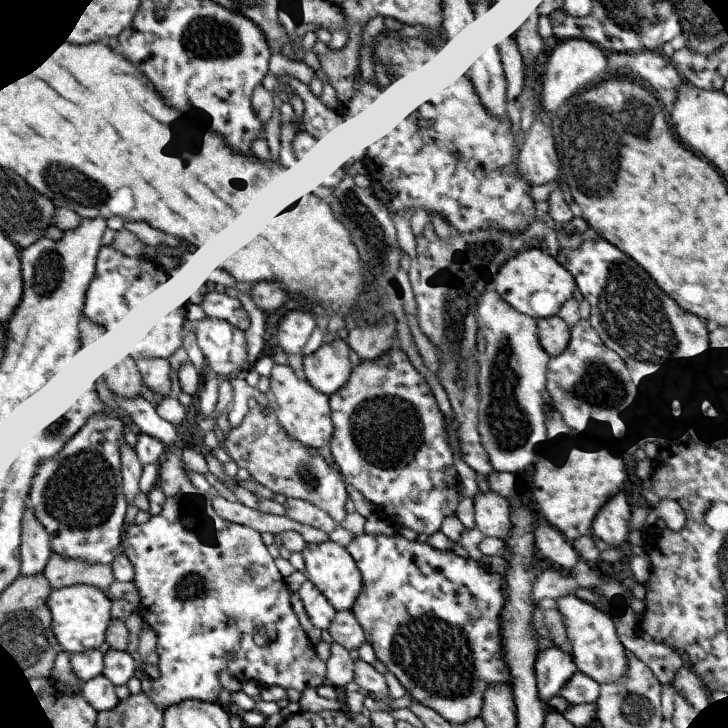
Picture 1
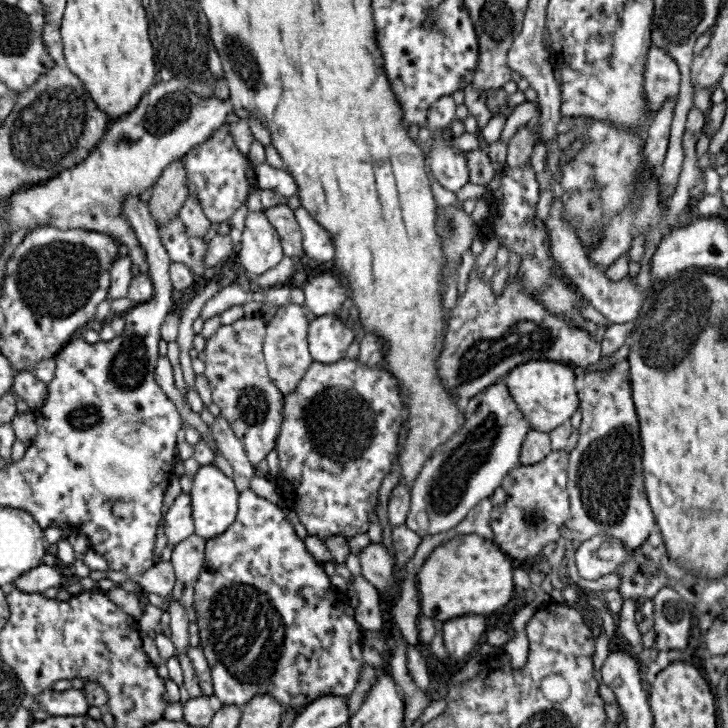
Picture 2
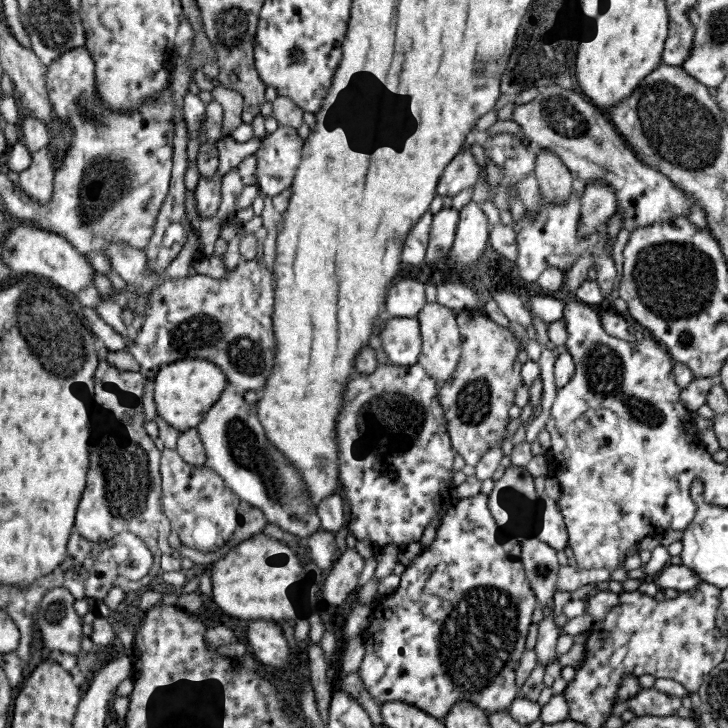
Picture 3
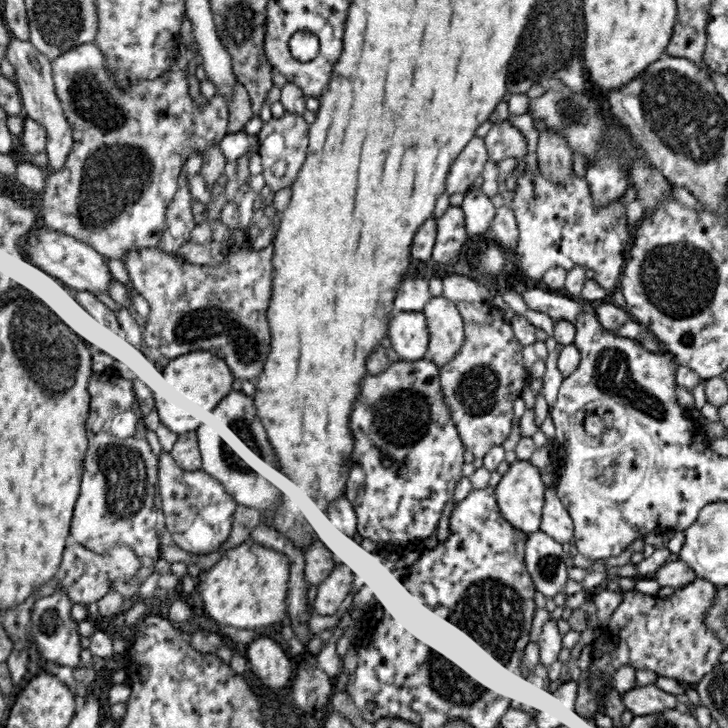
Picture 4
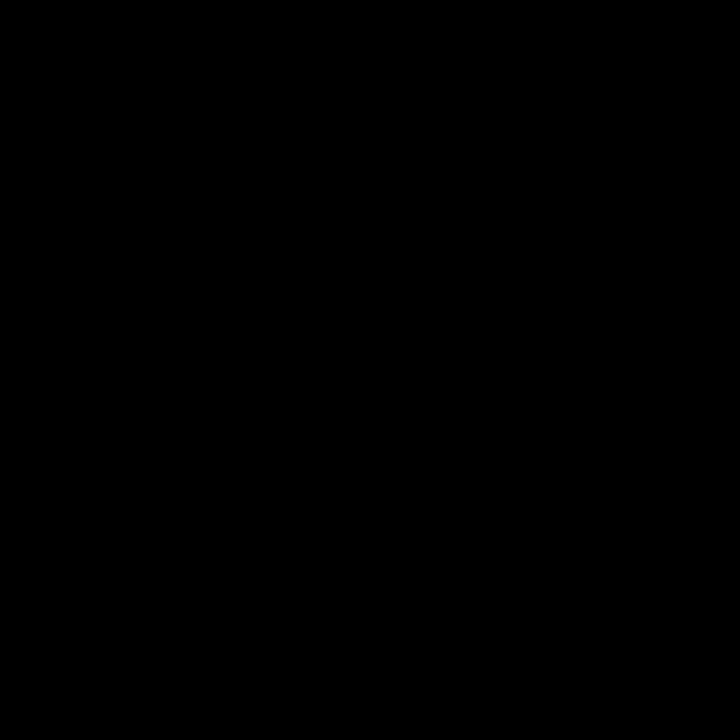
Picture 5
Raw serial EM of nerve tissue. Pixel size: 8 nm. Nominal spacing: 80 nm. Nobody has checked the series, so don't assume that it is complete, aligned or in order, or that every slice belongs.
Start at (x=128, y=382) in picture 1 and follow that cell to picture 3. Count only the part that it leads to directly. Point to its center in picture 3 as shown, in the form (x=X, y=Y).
(x=554, y=181)

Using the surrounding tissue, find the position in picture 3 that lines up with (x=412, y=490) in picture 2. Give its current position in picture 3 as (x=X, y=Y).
(x=315, y=490)

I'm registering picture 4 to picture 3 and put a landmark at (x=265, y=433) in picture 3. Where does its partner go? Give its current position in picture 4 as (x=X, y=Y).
(x=267, y=430)

